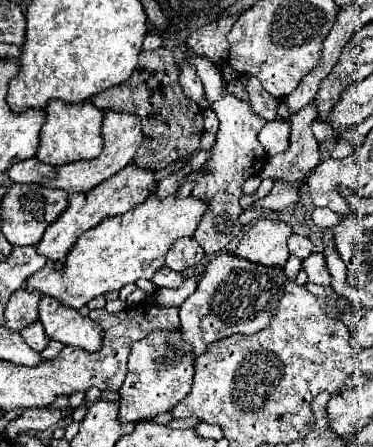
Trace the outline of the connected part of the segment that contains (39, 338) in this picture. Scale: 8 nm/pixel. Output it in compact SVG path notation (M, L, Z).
M36 321L36 323L32 323L30 327L26 327L26 329L22 329L22 333L20 333L22 337L24 337L24 341L34 349L34 351L42 351L42 349L46 349L46 345L48 345L48 337L46 337L46 333L44 333L44 327Z

